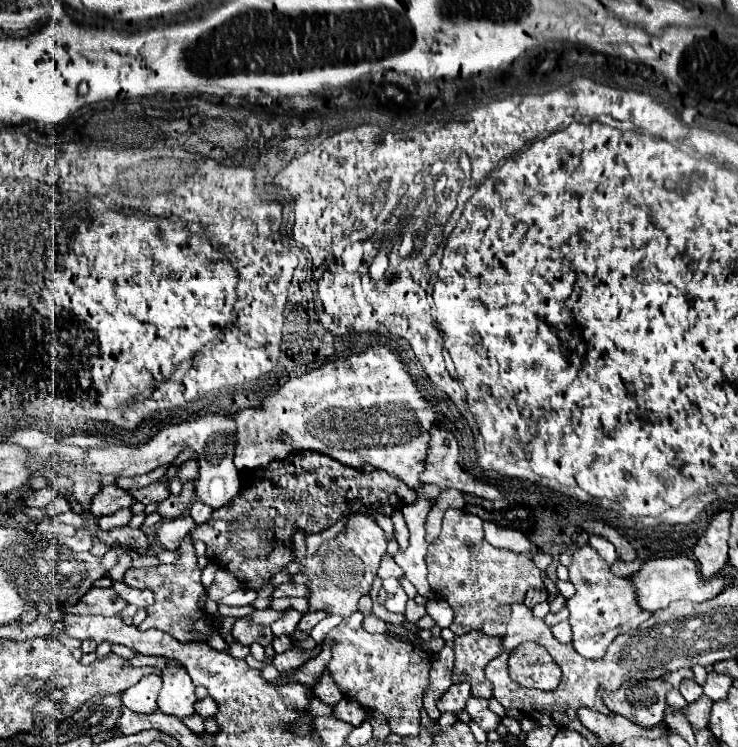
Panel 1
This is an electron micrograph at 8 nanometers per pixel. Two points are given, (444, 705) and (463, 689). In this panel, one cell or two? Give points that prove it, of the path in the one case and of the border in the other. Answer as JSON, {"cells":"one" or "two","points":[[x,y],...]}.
{"cells":"one","points":[[460,704]]}

